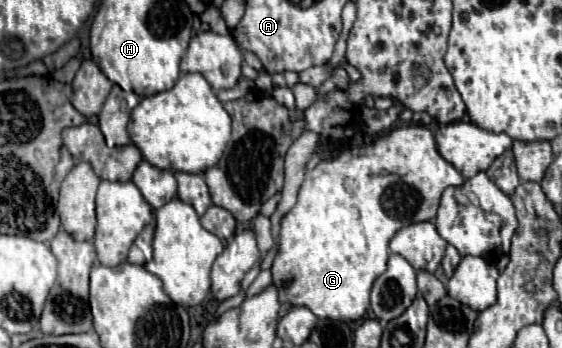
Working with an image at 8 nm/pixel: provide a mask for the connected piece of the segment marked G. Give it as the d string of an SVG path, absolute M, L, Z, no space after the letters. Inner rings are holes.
M422 125L396 127L388 135L376 137L366 147L348 147L342 155L308 169L296 205L282 219L280 247L272 265L272 279L278 287L282 287L284 281L290 281L290 287L282 287L280 301L306 307L318 319L362 319L370 307L372 283L378 275L382 275L382 271L386 271L390 257L388 243L394 233L412 223L432 221L436 217L442 191L450 185L462 183L464 177L460 171L438 153L434 133Z

